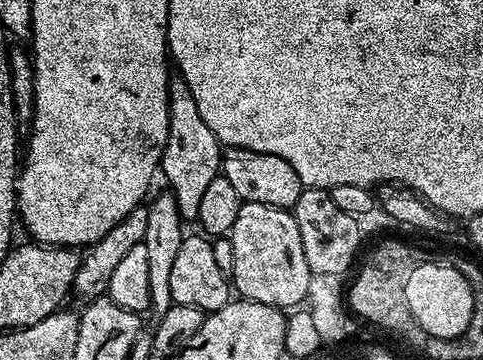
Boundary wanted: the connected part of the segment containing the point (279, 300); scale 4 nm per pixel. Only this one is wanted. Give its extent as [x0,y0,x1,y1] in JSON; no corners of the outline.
[227,202,311,309]

